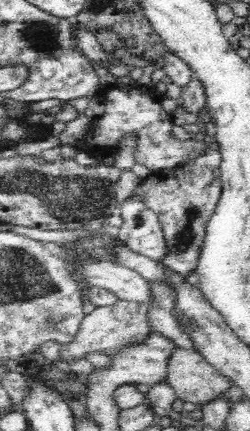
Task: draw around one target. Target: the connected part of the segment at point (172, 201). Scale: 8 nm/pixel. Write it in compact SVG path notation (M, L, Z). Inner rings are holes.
M208 149L190 162L149 174L131 192L132 199L141 200L142 205L154 213L157 225L164 231L168 256L160 261L182 277L187 278L197 267L206 223L212 216L221 193L221 160L220 151Z

